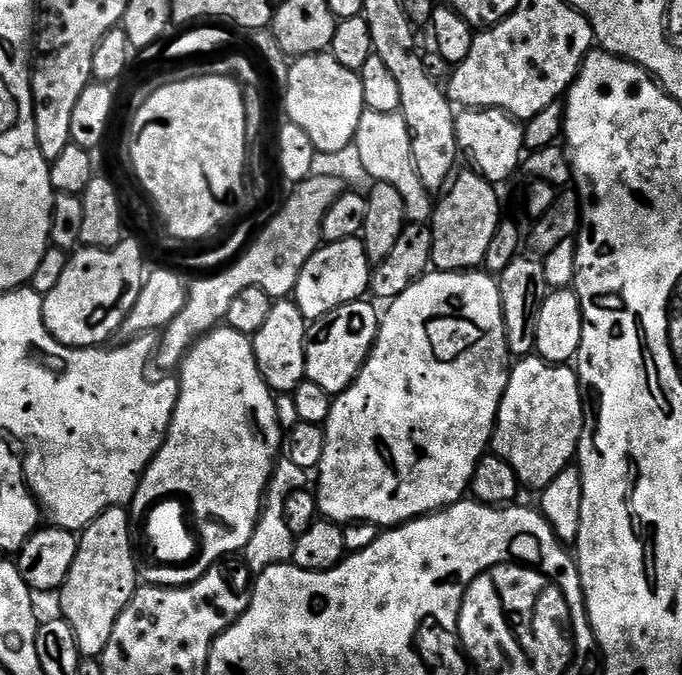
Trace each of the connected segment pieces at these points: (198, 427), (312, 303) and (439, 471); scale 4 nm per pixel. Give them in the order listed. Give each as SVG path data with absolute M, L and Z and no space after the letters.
M227 326L215 328L200 337L184 357L184 363L178 369L180 397L170 422L170 430L164 435L158 454L142 474L142 482L134 494L130 505L132 535L140 532L144 519L164 504L178 504L182 508L182 520L185 520L188 534L195 537L202 546L202 558L189 558L186 566L176 570L160 568L139 568L138 576L145 585L153 584L159 588L181 588L193 584L206 570L217 567L223 556L243 553L250 542L250 534L260 521L260 512L264 509L264 498L272 472L282 456L282 445L286 432L280 429L280 412L276 409L277 397L266 386L254 358L254 346L246 334Z
M346 238L342 242L321 243L310 262L302 266L302 274L298 274L294 293L298 310L302 310L304 319L311 322L338 310L338 306L365 299L370 292L373 267L364 249L363 239Z
M429 270L424 273L424 277L418 282L414 282L414 286L410 286L410 290L406 290L406 294L402 294L394 301L387 305L388 313L383 313L380 322L380 332L376 336L376 342L372 346L372 352L368 355L368 360L362 366L362 370L356 376L356 381L351 384L346 391L339 393L333 399L332 409L328 415L328 421L322 425L324 433L326 434L326 451L322 454L322 462L318 469L318 475L315 477L314 488L316 484L316 504L320 507L319 515L325 520L331 520L333 524L347 526L350 524L357 524L359 520L362 522L374 522L381 528L387 530L389 528L398 528L400 525L417 520L419 516L428 516L432 512L438 512L442 508L448 508L452 504L458 503L459 500L465 499L469 495L472 479L474 478L474 470L480 465L480 460L489 451L492 443L492 432L496 428L496 419L498 418L498 410L502 398L506 394L506 386L508 385L508 374L510 371L510 353L508 350L508 343L506 342L506 326L504 325L504 311L502 310L502 298L500 297L500 285L497 277L487 270L469 270L466 272L437 272Z

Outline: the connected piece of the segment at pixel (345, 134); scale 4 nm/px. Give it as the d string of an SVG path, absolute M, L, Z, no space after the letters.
M331 51L316 52L312 56L301 56L291 61L289 70L289 82L282 88L284 96L284 112L287 119L294 126L302 126L310 142L314 142L317 153L344 152L353 147L358 130L358 122L362 122L362 114L365 112L364 95L362 94L362 82L358 72L346 70L333 58Z

